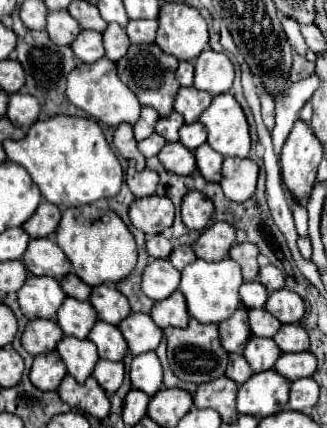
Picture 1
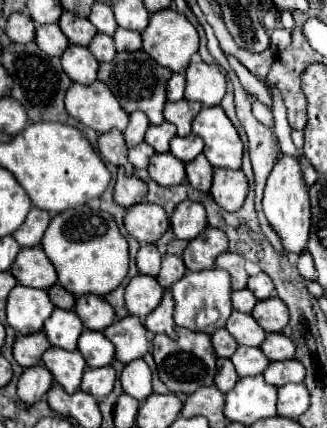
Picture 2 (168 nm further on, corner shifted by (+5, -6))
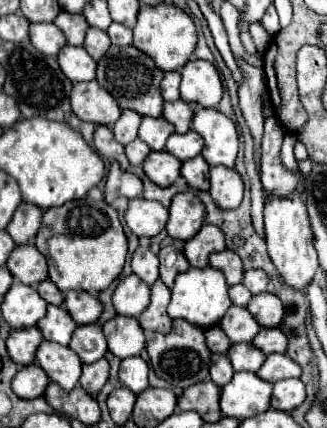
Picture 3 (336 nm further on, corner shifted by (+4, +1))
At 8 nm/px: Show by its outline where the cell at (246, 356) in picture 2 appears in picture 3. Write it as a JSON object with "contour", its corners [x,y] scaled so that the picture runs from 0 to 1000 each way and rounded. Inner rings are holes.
{"contour":[[[709,801],[697,834],[722,867],[789,867],[813,829],[795,815],[777,815],[771,801]]]}

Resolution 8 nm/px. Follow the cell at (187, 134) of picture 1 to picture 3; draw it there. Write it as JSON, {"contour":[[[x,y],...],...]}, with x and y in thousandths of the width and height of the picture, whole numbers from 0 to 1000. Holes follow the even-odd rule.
{"contour":[[[581,301],[575,311],[550,315],[550,311],[532,311],[514,320],[514,334],[508,334],[508,353],[526,357],[532,367],[544,367],[550,376],[569,376],[569,371],[587,371],[599,362],[618,357],[618,320],[606,311],[593,311],[593,301]]]}

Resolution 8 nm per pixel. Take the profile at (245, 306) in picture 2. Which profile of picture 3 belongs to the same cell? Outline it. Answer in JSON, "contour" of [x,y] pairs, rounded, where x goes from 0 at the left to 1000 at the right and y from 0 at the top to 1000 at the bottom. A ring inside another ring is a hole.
{"contour":[[[728,661],[728,666],[703,671],[703,699],[709,699],[716,713],[740,713],[746,717],[746,713],[758,713],[765,694],[771,694],[771,685],[752,675],[746,661]]]}

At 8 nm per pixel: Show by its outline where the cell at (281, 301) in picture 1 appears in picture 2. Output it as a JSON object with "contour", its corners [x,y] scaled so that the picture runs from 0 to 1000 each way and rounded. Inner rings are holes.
{"contour":[[[817,696],[786,706],[768,738],[810,776],[859,776],[884,752],[884,729],[859,696]]]}

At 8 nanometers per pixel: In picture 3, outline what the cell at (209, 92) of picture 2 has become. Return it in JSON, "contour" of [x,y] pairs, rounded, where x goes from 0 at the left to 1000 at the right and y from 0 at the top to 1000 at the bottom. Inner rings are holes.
{"contour":[[[581,138],[557,157],[550,227],[563,236],[612,241],[618,250],[661,250],[679,231],[685,203],[661,157],[624,138]]]}

